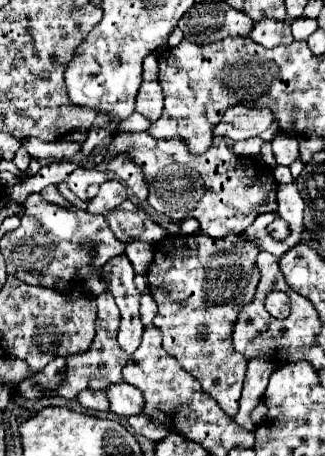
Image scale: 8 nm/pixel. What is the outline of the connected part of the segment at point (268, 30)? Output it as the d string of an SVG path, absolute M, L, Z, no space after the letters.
M260 18L254 22L254 28L250 32L250 40L262 46L278 46L278 44L290 44L294 42L290 24L276 20L276 18Z

